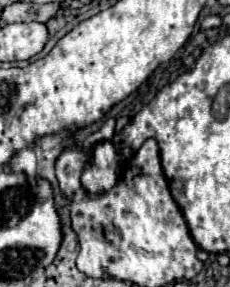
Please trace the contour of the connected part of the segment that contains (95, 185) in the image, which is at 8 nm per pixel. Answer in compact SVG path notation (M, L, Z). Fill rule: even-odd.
M112 141L96 143L92 149L92 163L82 173L82 187L88 193L102 193L118 181L118 157L120 151Z

